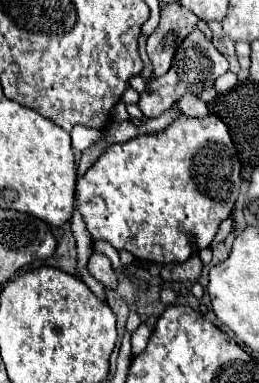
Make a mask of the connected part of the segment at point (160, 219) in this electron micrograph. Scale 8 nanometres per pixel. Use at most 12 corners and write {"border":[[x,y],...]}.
{"border":[[227,126],[115,142],[77,182],[93,238],[169,264],[235,206]]}

